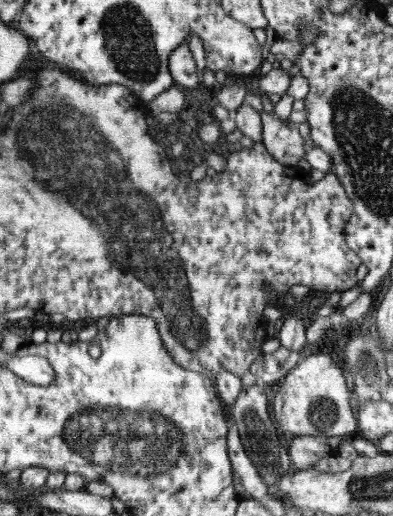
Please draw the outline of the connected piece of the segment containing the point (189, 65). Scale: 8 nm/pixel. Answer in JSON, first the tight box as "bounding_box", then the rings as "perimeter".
{"bounding_box":[169,41,201,89],"perimeter":[[[184,41],[170,55],[169,70],[176,86],[192,89],[201,87],[201,84],[198,81],[196,61],[194,61],[188,42]]]}

